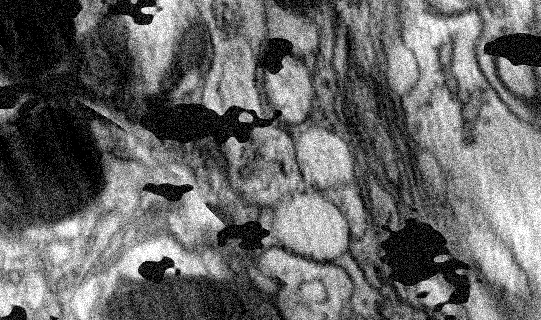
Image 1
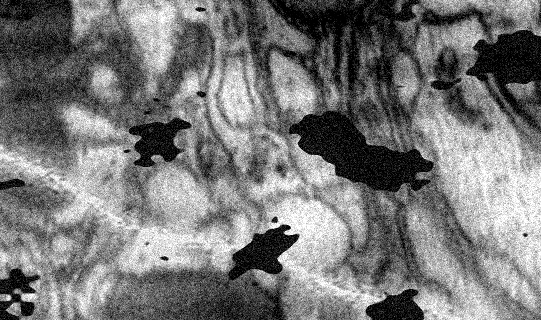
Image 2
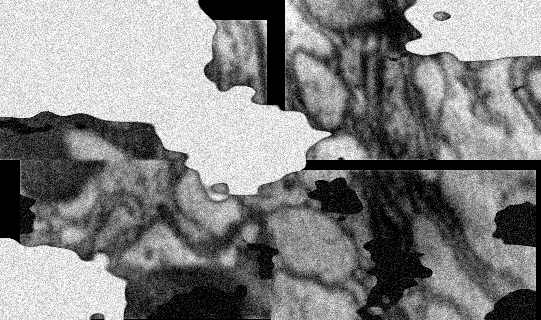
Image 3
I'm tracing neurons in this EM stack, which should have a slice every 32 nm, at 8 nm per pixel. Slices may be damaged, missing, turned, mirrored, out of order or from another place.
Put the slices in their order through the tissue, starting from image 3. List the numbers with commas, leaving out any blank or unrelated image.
3, 2, 1

